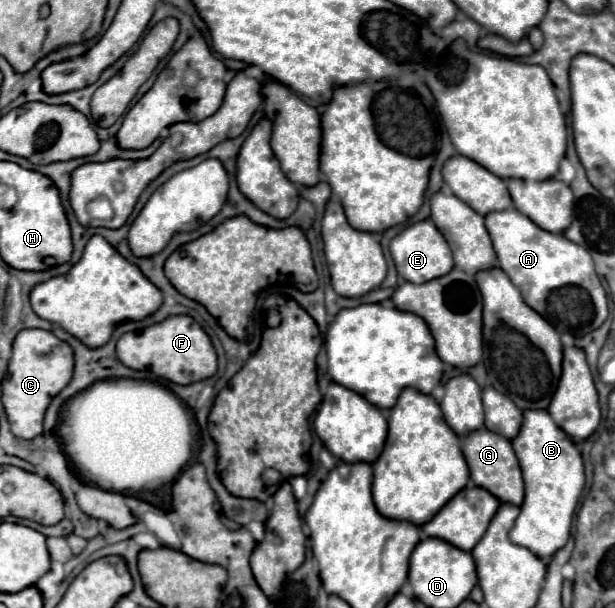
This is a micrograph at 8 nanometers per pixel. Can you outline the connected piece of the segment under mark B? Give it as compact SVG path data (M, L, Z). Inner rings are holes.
M526 409L520 433L512 439L514 453L520 461L526 497L520 515L510 529L510 541L530 549L540 559L550 557L566 545L574 509L584 491L584 463L578 445L552 421L546 409Z

